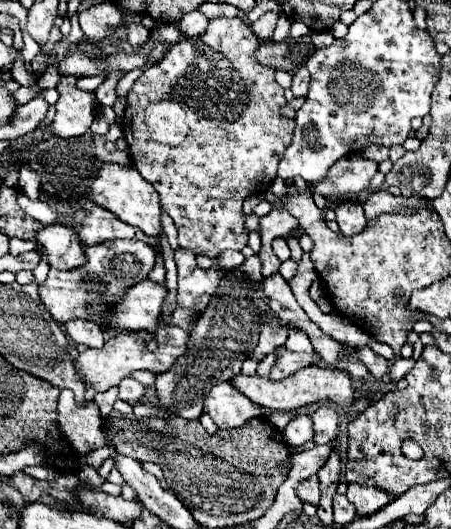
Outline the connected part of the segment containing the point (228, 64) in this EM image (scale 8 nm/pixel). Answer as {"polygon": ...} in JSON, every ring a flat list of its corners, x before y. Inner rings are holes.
{"polygon":[[217,17,217,19,211,19,209,25,207,25,207,31,203,35,199,35,199,39,189,37,189,39,183,39,183,43,175,43,175,47,169,49,169,53,165,55,163,61,149,67,133,83,133,87,129,91,129,97,127,97,129,107,125,109,123,119,121,119,121,131,123,131,125,141,127,141,133,167,141,173,141,177,145,181,149,181,157,189,157,193,161,197,163,211,175,221,175,227,177,227,177,233,179,233,179,247,193,249,197,255,207,255,207,257,213,257,213,259,219,257,227,249,241,251,247,245,247,231,245,231,245,225,243,225,245,215,241,211,243,201,247,197,251,197,251,195,265,193,271,187,271,183,277,177,277,165,283,159,285,149,291,143,293,129,295,129,295,121,283,117,281,111,279,111,287,103,285,97,283,97,283,87,275,81,275,71,273,69,269,69,269,67,255,61,255,57,253,57,255,47,259,47,259,37,251,31,251,27,247,25,245,19,241,19,241,17,233,17,233,19]]}

